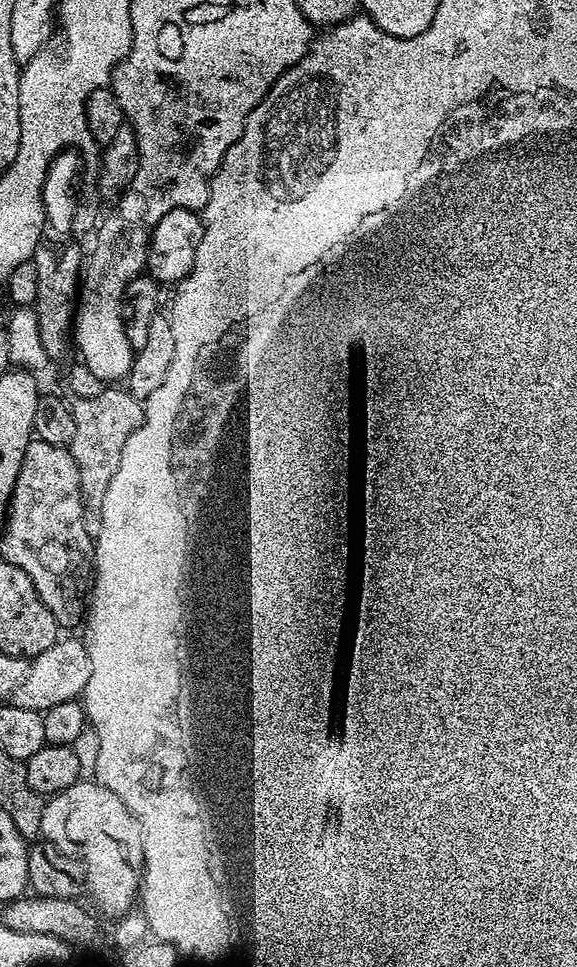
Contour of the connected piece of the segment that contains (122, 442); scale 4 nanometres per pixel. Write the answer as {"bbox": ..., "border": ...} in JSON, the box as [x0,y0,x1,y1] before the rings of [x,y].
{"bbox":[70,386,142,534],"border":[[[108,386],[104,391],[94,394],[94,398],[75,397],[71,401],[74,418],[74,438],[70,451],[74,462],[80,469],[80,493],[84,495],[84,525],[89,534],[100,531],[100,506],[96,503],[106,494],[110,486],[110,478],[118,470],[118,462],[122,458],[122,446],[126,446],[126,438],[140,425],[142,404],[128,391],[120,386]]]}

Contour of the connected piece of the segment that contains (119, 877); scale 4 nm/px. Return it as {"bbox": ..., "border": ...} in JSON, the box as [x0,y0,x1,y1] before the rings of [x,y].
{"bbox":[40,778,144,917],"border":[[[81,778],[74,786],[62,790],[57,796],[47,797],[42,810],[40,836],[47,843],[61,848],[67,856],[75,856],[83,864],[87,895],[92,895],[97,908],[95,911],[101,917],[124,916],[131,910],[132,903],[137,903],[144,870],[142,826],[136,821],[136,815],[124,805],[122,798],[114,794],[114,790],[102,786],[95,779]]]}

